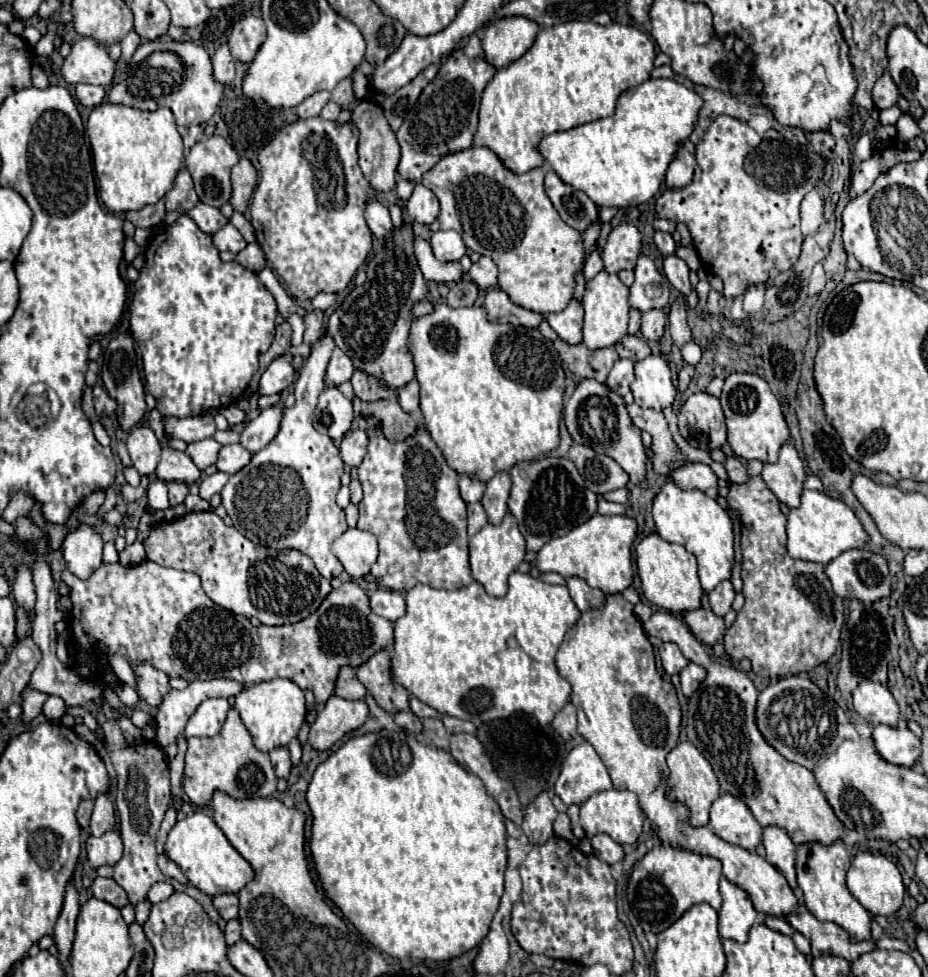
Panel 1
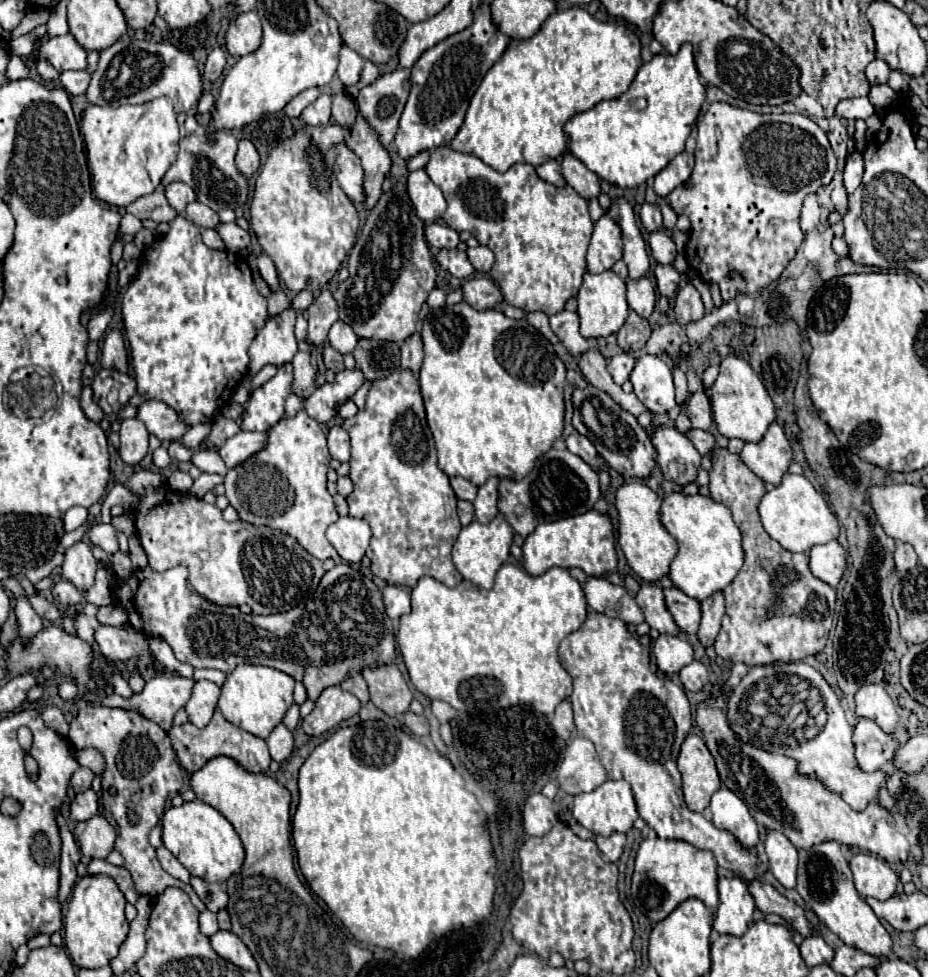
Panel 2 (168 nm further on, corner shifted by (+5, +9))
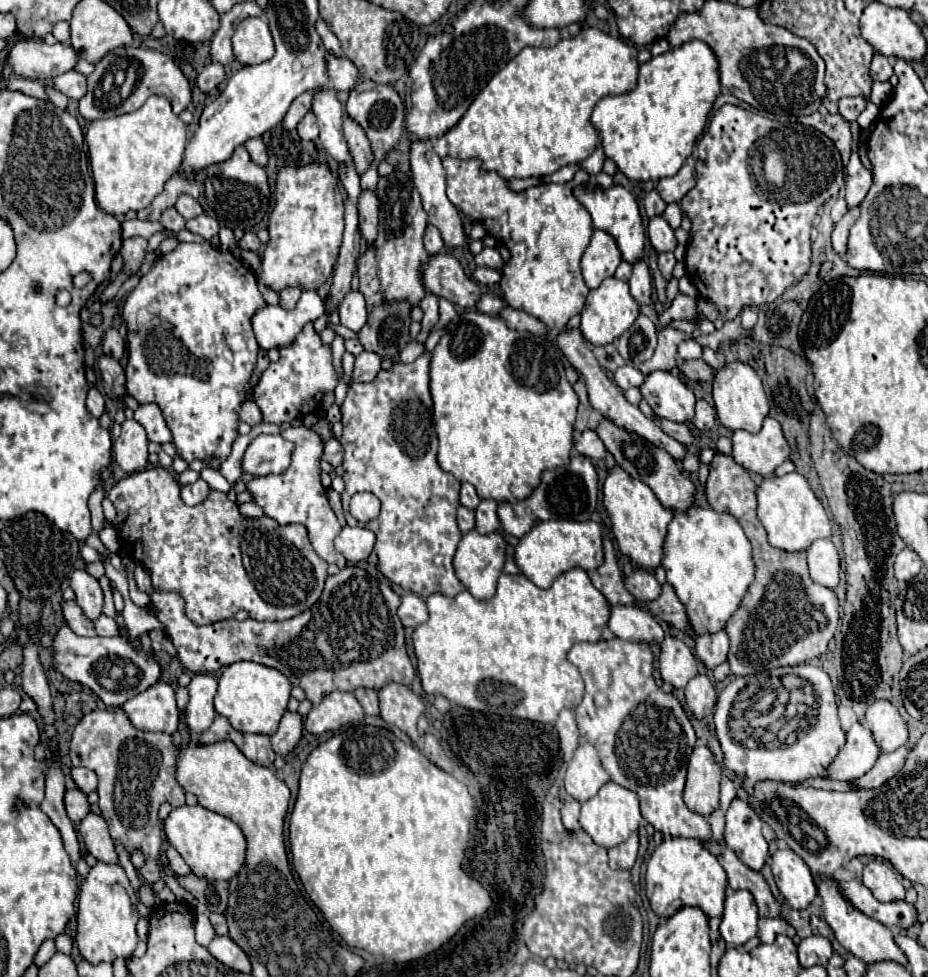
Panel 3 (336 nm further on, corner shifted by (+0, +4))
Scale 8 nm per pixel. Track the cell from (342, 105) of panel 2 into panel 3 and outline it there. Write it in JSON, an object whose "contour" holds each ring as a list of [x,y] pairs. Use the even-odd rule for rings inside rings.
{"contour":[[[347,113],[343,115],[343,133],[349,145],[355,169],[357,173],[363,173],[363,169],[367,169],[367,165],[371,163],[371,147],[369,147],[367,135],[363,133],[363,127],[355,119],[351,119]]]}

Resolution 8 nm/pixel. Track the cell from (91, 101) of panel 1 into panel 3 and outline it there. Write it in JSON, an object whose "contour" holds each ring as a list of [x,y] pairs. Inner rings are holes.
{"contour":[[[67,71],[53,79],[57,91],[65,93],[69,99],[81,99],[87,93],[87,77],[79,71]]]}

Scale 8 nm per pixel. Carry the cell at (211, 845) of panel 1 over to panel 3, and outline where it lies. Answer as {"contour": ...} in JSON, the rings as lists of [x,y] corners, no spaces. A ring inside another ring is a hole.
{"contour":[[[183,805],[173,809],[165,819],[165,835],[169,845],[179,851],[179,855],[197,877],[205,877],[209,881],[229,881],[239,873],[245,863],[247,843],[243,831],[231,819],[201,805]]]}

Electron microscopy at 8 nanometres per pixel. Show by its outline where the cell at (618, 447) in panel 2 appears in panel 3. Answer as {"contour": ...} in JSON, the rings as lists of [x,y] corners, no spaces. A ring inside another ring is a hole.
{"contour":[[[601,417],[601,421],[599,421],[599,425],[597,425],[595,431],[597,431],[599,439],[603,441],[605,449],[615,457],[617,465],[623,471],[627,471],[631,477],[643,481],[659,497],[659,501],[663,501],[663,505],[679,511],[679,509],[687,509],[687,505],[693,503],[695,485],[687,477],[683,477],[683,473],[679,471],[675,459],[667,451],[651,445],[649,441],[645,441],[637,433],[631,433],[631,431],[615,425],[607,417]]]}

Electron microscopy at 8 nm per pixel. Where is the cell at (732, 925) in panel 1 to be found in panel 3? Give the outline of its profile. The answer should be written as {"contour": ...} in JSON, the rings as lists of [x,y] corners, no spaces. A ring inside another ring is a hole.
{"contour":[[[727,891],[725,899],[725,913],[723,921],[719,925],[719,931],[725,939],[727,945],[741,947],[745,945],[751,937],[757,935],[757,905],[751,893],[747,891]]]}

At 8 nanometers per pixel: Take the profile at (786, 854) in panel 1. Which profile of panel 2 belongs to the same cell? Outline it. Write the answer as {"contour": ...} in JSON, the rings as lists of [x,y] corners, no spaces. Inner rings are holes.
{"contour":[[[776,830],[768,832],[766,838],[766,854],[770,860],[770,870],[774,878],[784,888],[796,888],[796,868],[798,868],[798,850],[790,844],[790,840]]]}

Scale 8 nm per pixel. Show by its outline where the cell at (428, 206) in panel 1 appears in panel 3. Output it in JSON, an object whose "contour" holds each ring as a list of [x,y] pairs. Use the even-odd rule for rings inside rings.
{"contour":[[[413,141],[411,143],[411,177],[421,195],[423,209],[429,215],[429,223],[441,231],[441,237],[445,243],[453,247],[461,245],[465,241],[463,221],[459,217],[459,211],[451,205],[451,201],[445,195],[445,173],[443,173],[441,159],[433,151],[433,141]]]}

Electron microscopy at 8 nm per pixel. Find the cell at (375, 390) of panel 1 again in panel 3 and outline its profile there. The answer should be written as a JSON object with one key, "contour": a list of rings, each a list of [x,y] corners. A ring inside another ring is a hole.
{"contour":[[[379,305],[369,313],[365,327],[357,333],[367,351],[377,353],[383,361],[395,359],[397,353],[411,341],[409,335],[409,305]]]}

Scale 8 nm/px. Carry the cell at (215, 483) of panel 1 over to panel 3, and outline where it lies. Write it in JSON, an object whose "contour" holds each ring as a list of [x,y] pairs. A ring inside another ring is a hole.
{"contour":[[[205,467],[205,469],[201,471],[201,479],[207,481],[207,485],[209,485],[213,491],[229,493],[229,489],[231,489],[229,481],[227,481],[223,475],[219,475],[215,469],[211,469],[211,467]]]}

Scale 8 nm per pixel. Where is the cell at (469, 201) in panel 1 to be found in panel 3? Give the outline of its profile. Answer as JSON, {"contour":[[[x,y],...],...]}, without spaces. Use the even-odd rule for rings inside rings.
{"contour":[[[445,157],[443,167],[449,201],[463,213],[469,225],[481,223],[511,253],[509,263],[501,269],[499,281],[507,305],[537,317],[555,337],[573,315],[581,313],[589,293],[579,261],[595,229],[585,205],[573,195],[575,185],[585,183],[589,175],[579,171],[563,185],[541,183],[525,191],[513,191],[499,173],[483,171],[479,159]]]}

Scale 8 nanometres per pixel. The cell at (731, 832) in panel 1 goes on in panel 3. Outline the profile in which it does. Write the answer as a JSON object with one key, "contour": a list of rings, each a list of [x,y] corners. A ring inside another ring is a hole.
{"contour":[[[735,797],[725,815],[727,847],[753,871],[761,871],[769,851],[763,837],[763,821],[751,805]]]}

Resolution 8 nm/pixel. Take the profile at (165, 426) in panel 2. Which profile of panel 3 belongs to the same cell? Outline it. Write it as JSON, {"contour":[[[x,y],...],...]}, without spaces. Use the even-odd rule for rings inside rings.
{"contour":[[[155,403],[149,405],[139,405],[139,409],[135,411],[135,419],[145,427],[147,431],[147,439],[155,441],[155,443],[169,443],[171,431],[165,423],[165,417],[161,413],[161,409]]]}

